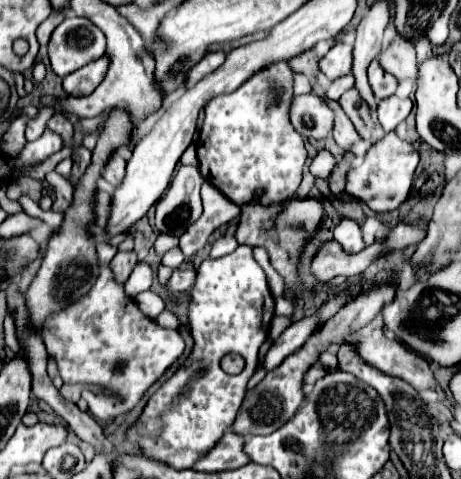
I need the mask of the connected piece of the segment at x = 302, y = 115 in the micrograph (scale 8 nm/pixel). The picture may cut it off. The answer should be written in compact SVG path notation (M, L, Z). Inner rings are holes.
M314 93L294 97L290 119L296 131L306 139L326 139L334 127L334 111Z

